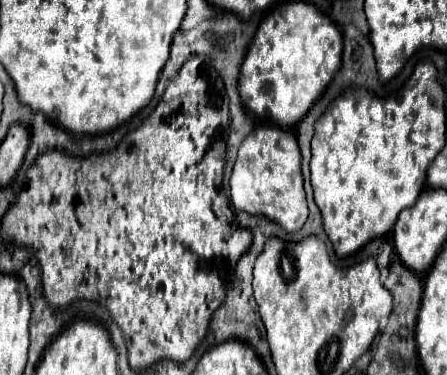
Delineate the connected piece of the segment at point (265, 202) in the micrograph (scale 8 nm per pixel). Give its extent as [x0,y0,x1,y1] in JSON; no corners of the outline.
[231,127,309,233]

